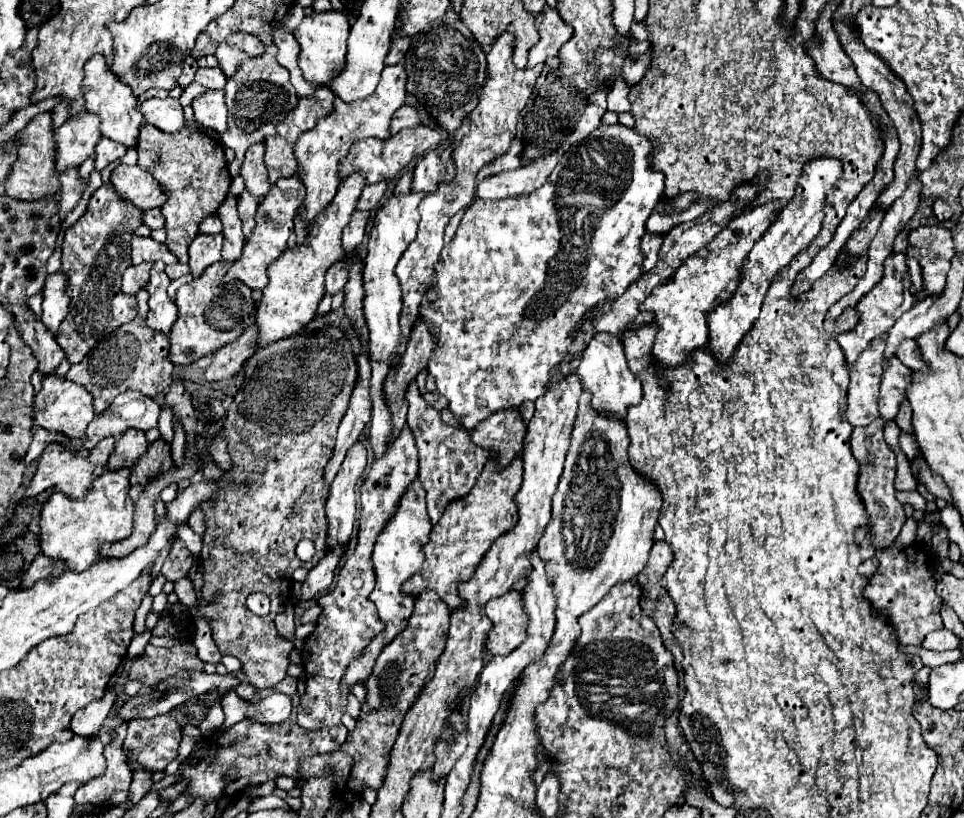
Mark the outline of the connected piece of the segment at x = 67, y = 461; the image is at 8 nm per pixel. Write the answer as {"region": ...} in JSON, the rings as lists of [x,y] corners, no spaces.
{"region":[[[104,438],[102,442],[98,442],[98,444],[88,452],[88,456],[80,456],[80,454],[76,454],[76,452],[70,452],[66,446],[62,446],[62,444],[58,444],[58,442],[52,442],[52,444],[44,450],[44,454],[40,456],[38,470],[36,470],[34,478],[32,478],[32,484],[30,484],[28,490],[26,490],[26,496],[36,496],[36,494],[40,494],[42,490],[56,488],[56,490],[64,492],[66,496],[70,496],[70,498],[74,498],[74,500],[84,498],[84,496],[92,490],[94,480],[98,478],[98,476],[94,474],[96,466],[102,466],[104,472],[106,472],[108,458],[110,458],[110,454],[114,452],[114,442],[116,442],[114,438]]]}

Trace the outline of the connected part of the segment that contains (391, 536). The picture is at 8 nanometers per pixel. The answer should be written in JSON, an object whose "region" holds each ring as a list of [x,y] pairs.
{"region":[[[414,480],[410,484],[410,488],[404,492],[404,496],[400,498],[394,518],[390,518],[390,522],[386,524],[386,528],[382,530],[382,534],[378,536],[376,546],[374,546],[372,562],[374,562],[374,572],[376,572],[376,588],[372,590],[370,600],[376,604],[376,610],[384,624],[384,630],[382,630],[382,634],[374,636],[374,640],[366,646],[366,650],[356,660],[350,662],[350,666],[342,678],[346,696],[352,694],[354,684],[362,684],[362,686],[366,684],[366,678],[370,678],[370,670],[374,668],[374,662],[376,662],[378,654],[382,652],[382,648],[388,646],[408,626],[408,618],[414,612],[414,596],[402,594],[402,584],[422,568],[422,562],[424,562],[422,546],[428,542],[430,530],[432,530],[432,524],[426,514],[424,490],[422,490],[422,484],[418,480]]]}

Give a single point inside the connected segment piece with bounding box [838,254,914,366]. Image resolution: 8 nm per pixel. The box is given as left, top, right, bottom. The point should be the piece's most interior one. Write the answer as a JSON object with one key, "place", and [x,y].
{"place":[878,310]}

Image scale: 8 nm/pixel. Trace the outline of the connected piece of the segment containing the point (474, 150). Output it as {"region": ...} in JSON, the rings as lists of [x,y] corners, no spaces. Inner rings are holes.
{"region":[[[502,34],[486,50],[486,54],[488,54],[488,82],[482,88],[478,106],[470,112],[470,132],[462,138],[462,142],[452,152],[452,162],[456,166],[454,180],[448,182],[446,186],[440,186],[440,190],[436,194],[428,194],[420,202],[422,220],[420,220],[420,226],[418,226],[416,240],[408,246],[408,250],[402,254],[402,258],[396,266],[396,276],[398,276],[402,292],[404,292],[404,310],[402,310],[402,320],[400,320],[404,340],[394,354],[394,364],[398,364],[398,358],[406,350],[410,330],[412,330],[416,318],[418,318],[420,300],[426,294],[426,288],[430,286],[430,282],[434,278],[434,270],[436,270],[440,252],[444,248],[444,228],[446,228],[446,224],[450,222],[450,218],[456,212],[466,210],[476,200],[476,176],[478,176],[478,172],[486,164],[492,164],[496,158],[500,158],[508,152],[512,140],[516,138],[516,126],[518,126],[520,112],[526,108],[526,104],[528,104],[528,100],[534,92],[536,80],[540,78],[542,70],[546,68],[546,64],[538,64],[534,68],[518,70],[512,62],[512,48],[514,48],[514,34]]]}

